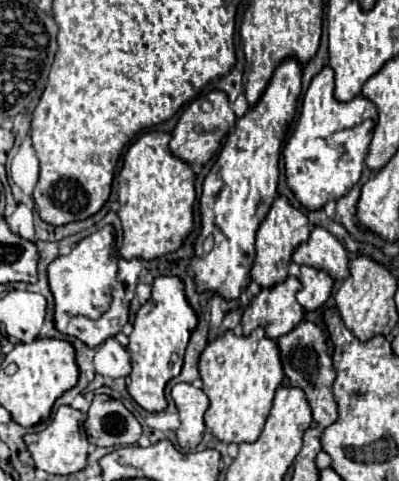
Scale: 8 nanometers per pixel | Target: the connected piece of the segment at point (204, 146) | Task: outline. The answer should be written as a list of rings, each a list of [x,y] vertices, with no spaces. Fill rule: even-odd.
[[[211,91],[207,95],[199,95],[181,113],[181,117],[173,129],[173,139],[169,143],[169,149],[175,157],[183,159],[191,167],[205,165],[217,153],[217,149],[221,147],[221,141],[227,137],[227,133],[231,131],[235,121],[237,121],[237,117],[235,117],[233,109],[229,107],[229,99],[223,91]]]

